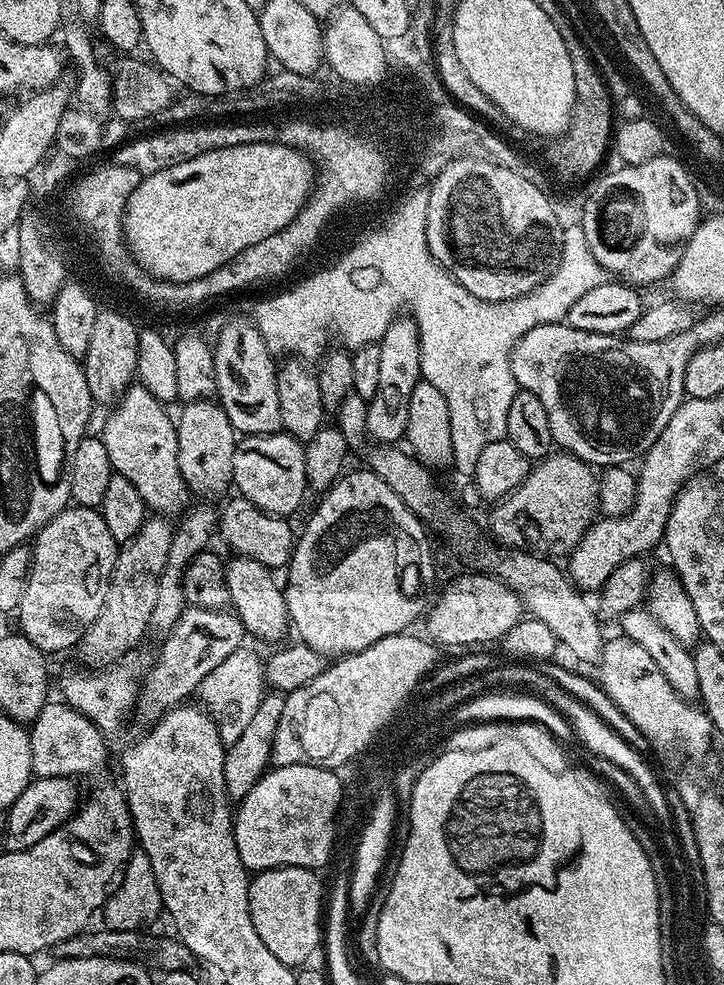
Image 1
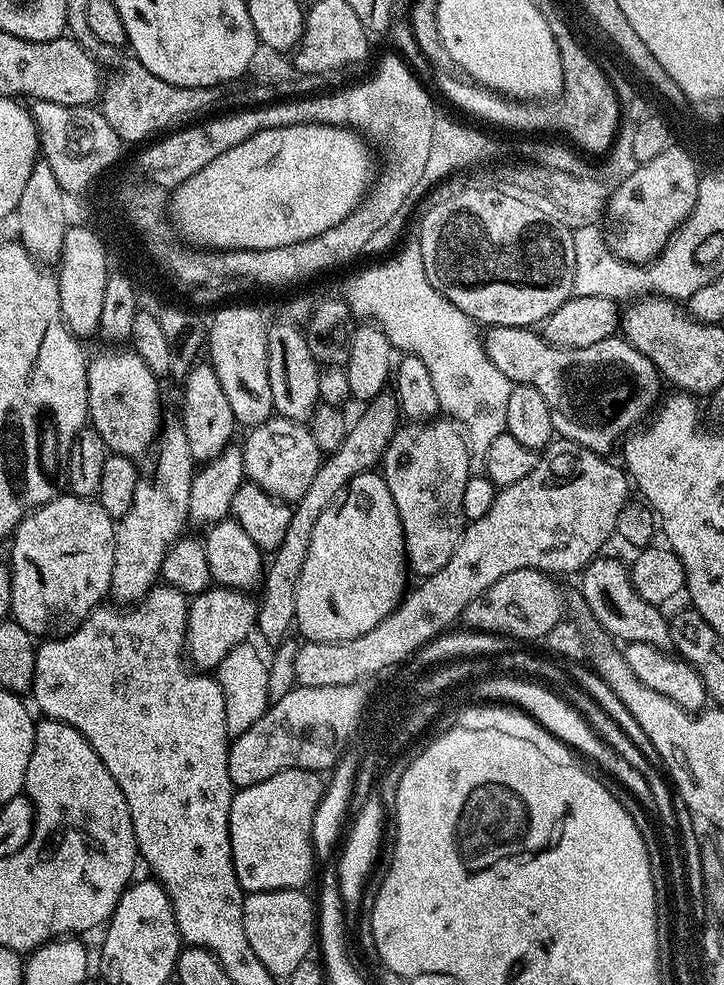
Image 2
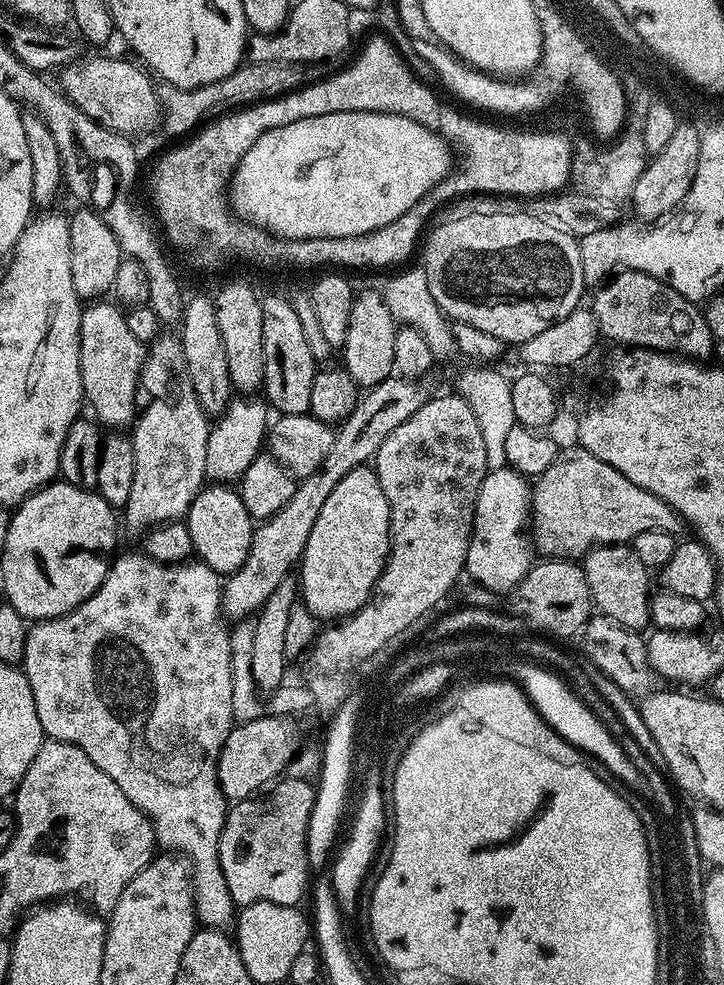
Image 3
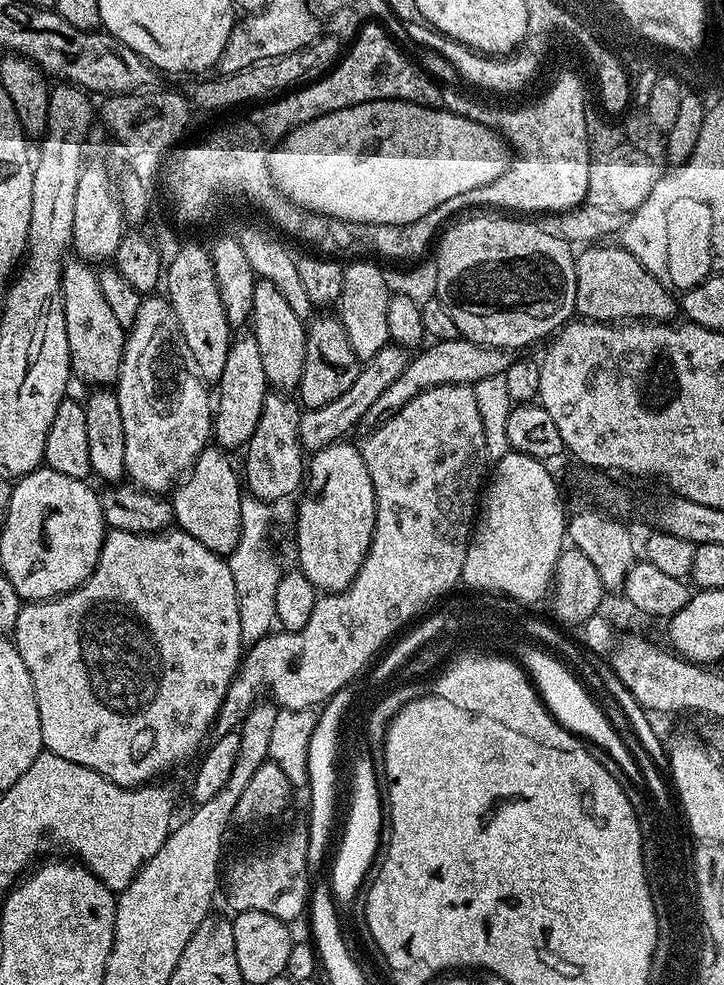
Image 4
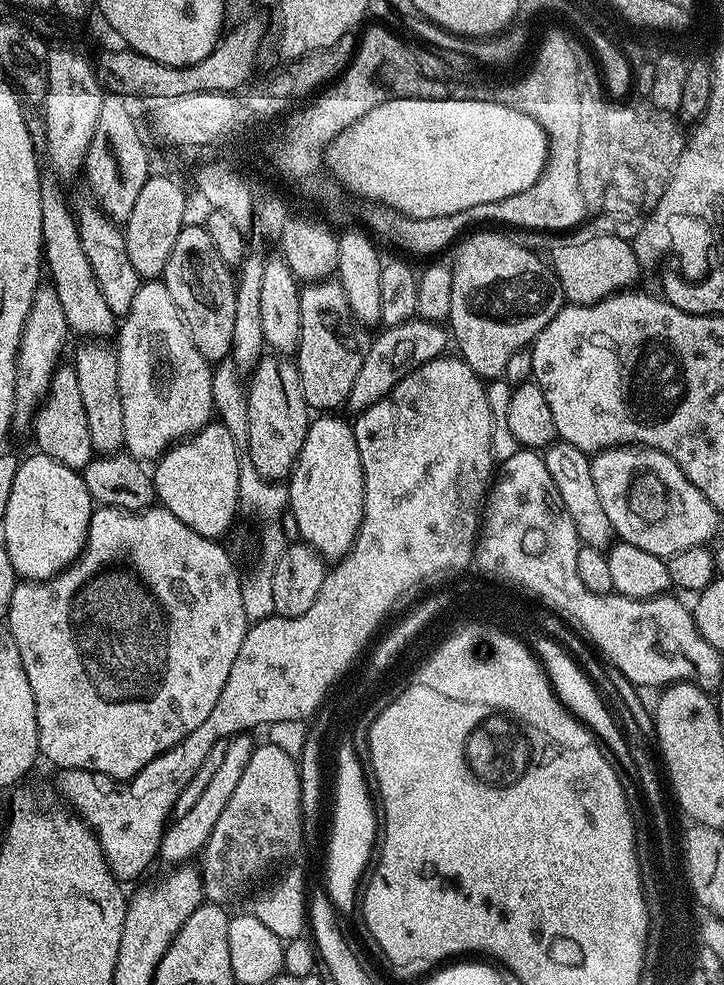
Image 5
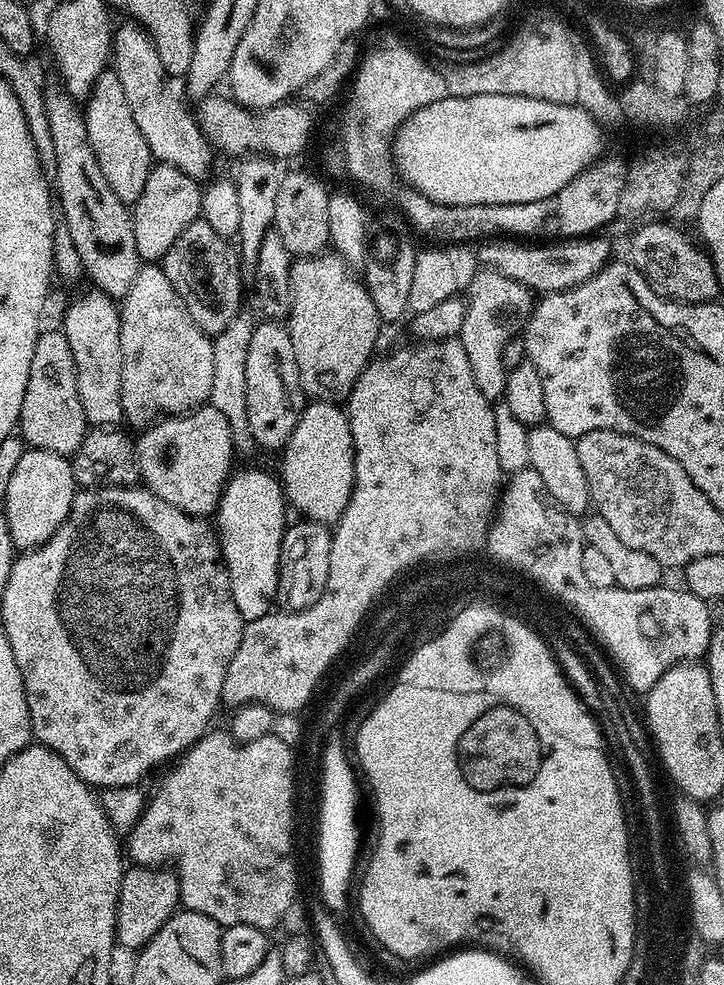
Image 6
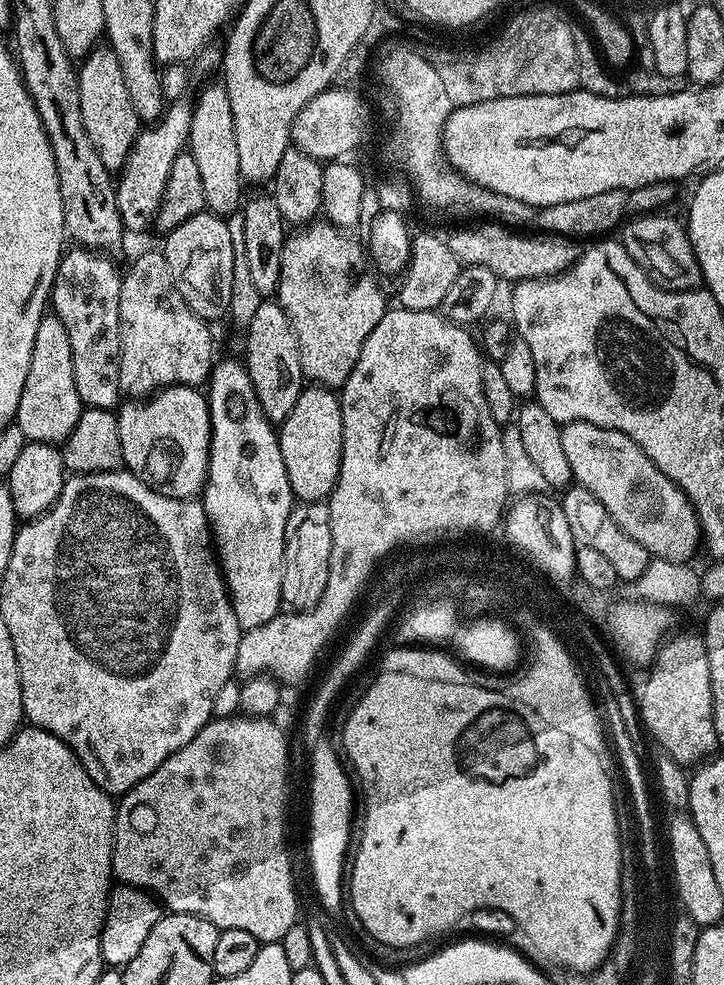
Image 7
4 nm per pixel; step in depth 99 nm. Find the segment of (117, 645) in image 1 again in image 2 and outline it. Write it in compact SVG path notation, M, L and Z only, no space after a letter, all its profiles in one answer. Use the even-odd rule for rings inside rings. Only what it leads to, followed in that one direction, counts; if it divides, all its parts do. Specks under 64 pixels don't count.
M165 419L154 445L156 461L152 473L141 475L134 490L134 502L124 516L115 521L114 570L110 596L117 605L131 606L143 600L160 580L160 567L170 546L181 539L184 527L189 527L190 482L194 475L194 461L186 430L179 419Z

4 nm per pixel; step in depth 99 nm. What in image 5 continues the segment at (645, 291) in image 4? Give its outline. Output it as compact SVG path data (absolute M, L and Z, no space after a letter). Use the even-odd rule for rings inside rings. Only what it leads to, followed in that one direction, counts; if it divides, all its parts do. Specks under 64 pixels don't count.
M601 234L598 238L570 245L564 242L551 253L550 267L564 292L568 304L597 304L607 296L621 290L628 290L639 278L642 265L638 262L631 243L620 236Z

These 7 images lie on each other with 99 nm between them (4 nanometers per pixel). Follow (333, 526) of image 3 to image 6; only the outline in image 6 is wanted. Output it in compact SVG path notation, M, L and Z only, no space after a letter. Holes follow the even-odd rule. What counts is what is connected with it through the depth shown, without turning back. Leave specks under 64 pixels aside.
M327 400L305 403L298 426L282 449L284 461L278 471L287 503L293 504L301 517L335 525L352 500L355 453L348 413L343 407Z

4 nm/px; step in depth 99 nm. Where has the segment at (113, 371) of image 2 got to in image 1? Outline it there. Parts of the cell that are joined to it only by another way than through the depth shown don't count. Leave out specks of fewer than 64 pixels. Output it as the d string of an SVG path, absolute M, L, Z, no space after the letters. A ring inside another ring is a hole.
M139 382L133 383L132 387L125 392L121 400L116 401L108 421L104 424L102 439L106 446L106 454L110 457L110 466L115 475L127 478L142 494L142 502L153 513L165 518L179 517L185 511L190 500L190 493L186 482L182 478L182 470L178 470L178 434L176 433L176 420L167 412L165 401L154 398L150 390L146 390Z

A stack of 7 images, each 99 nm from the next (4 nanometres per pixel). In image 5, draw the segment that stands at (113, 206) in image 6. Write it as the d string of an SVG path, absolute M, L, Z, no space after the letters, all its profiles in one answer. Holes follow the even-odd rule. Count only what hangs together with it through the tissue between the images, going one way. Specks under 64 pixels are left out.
M77 203L74 208L78 238L82 238L82 251L85 252L90 267L94 270L94 278L98 282L98 290L102 290L102 299L105 300L106 306L110 306L116 317L123 318L128 315L130 305L138 295L142 281L138 270L134 270L130 257L126 254L123 227L108 217L99 204L87 203L80 205Z

